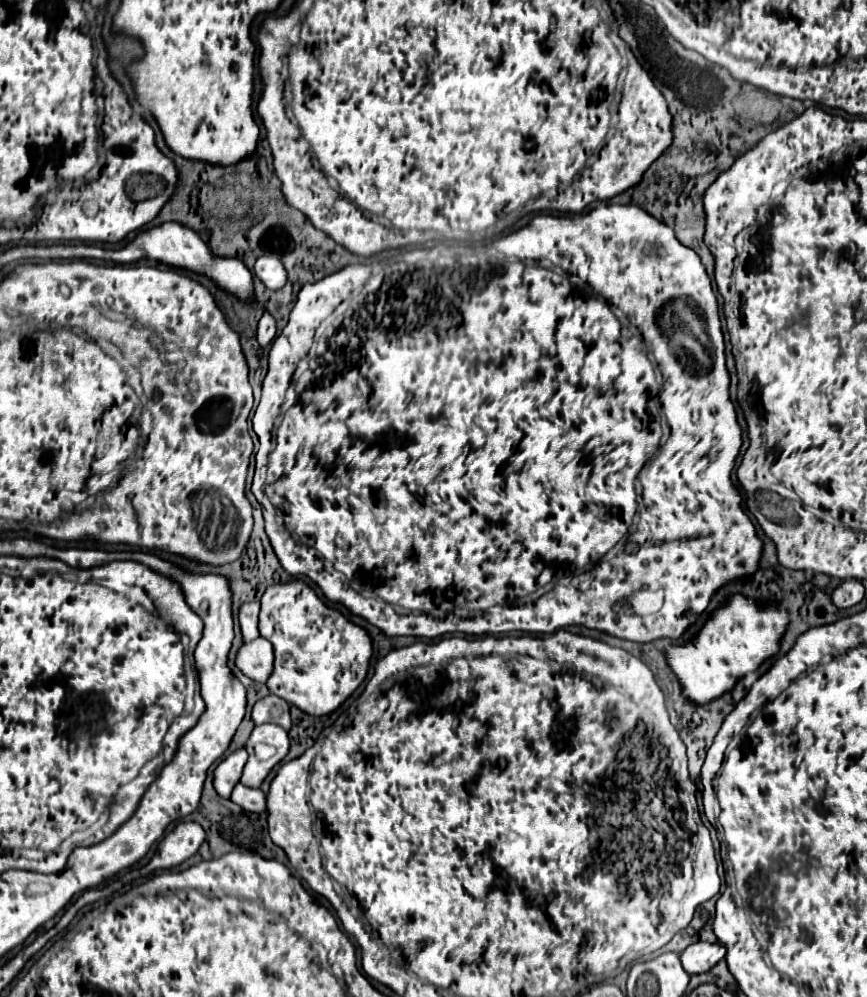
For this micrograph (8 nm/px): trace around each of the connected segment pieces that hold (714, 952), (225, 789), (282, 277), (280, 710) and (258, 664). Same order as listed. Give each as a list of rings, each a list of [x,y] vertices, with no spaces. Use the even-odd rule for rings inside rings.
[[[698,941],[698,943],[686,947],[686,949],[680,953],[680,961],[682,961],[682,967],[684,967],[690,975],[696,975],[696,973],[706,973],[706,971],[710,971],[724,955],[726,955],[724,945]]]
[[[238,749],[236,753],[230,753],[226,759],[222,759],[218,763],[218,767],[214,769],[214,789],[218,791],[220,797],[230,799],[234,785],[240,781],[242,777],[242,769],[246,765],[248,753],[246,749]]]
[[[264,255],[256,261],[254,265],[254,273],[260,277],[260,281],[272,289],[272,291],[278,291],[286,285],[288,281],[288,273],[286,273],[286,267],[282,265],[282,261],[274,255]]]
[[[268,695],[254,705],[252,719],[256,725],[276,723],[286,731],[290,731],[290,705],[276,695]]]
[[[258,637],[250,643],[244,643],[238,651],[236,665],[244,675],[248,675],[254,681],[266,683],[272,669],[274,669],[274,655],[272,655],[272,643],[268,639]]]

